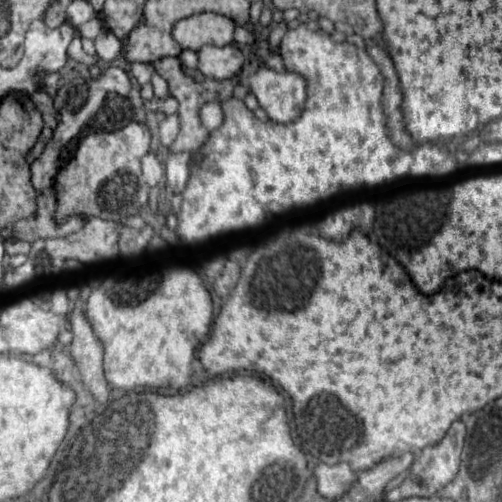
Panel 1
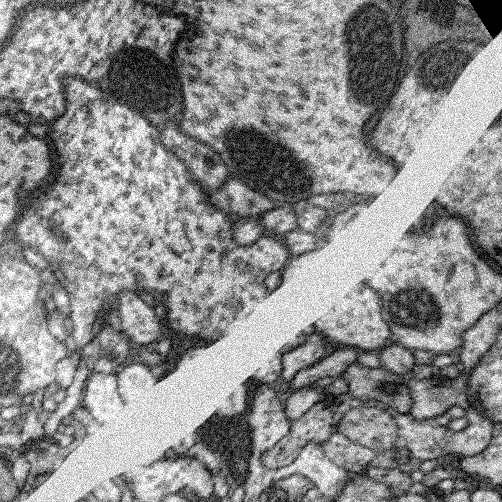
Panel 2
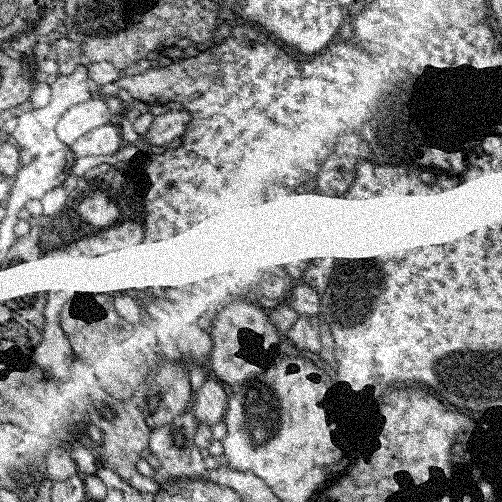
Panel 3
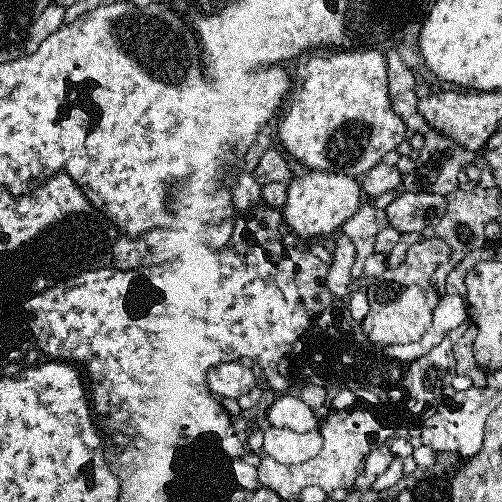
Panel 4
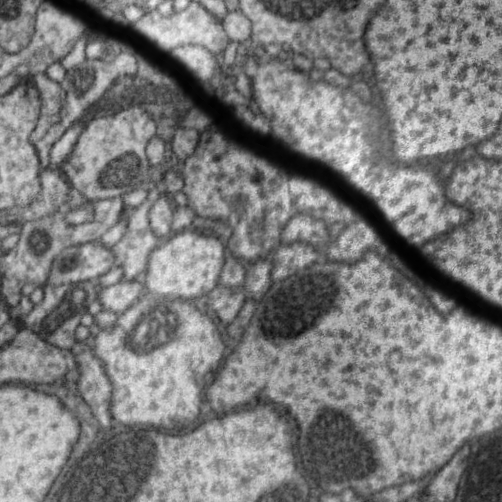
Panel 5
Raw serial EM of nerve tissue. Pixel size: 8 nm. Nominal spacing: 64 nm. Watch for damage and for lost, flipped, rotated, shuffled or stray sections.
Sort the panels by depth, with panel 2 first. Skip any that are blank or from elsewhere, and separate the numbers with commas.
2, 3, 4, 5, 1

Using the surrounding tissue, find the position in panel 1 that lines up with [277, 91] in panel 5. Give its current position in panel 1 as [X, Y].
[303, 55]

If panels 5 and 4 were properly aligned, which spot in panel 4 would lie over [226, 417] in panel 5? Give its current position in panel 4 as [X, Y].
[274, 55]

